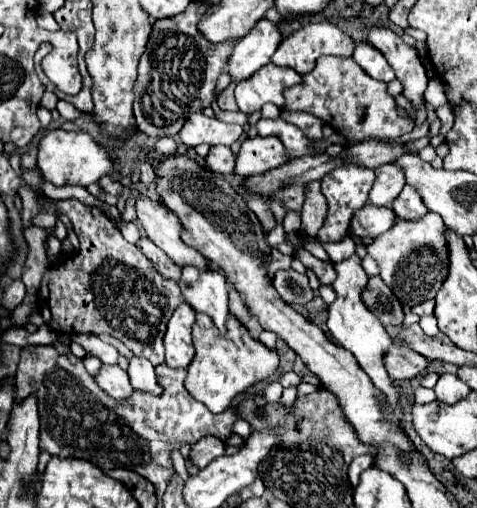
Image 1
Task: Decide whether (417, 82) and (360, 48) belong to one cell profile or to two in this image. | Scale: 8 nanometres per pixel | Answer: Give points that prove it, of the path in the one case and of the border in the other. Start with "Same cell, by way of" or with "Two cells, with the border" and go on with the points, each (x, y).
Two cells, with the border (368, 42), (383, 53), (387, 63), (393, 68), (396, 78)

